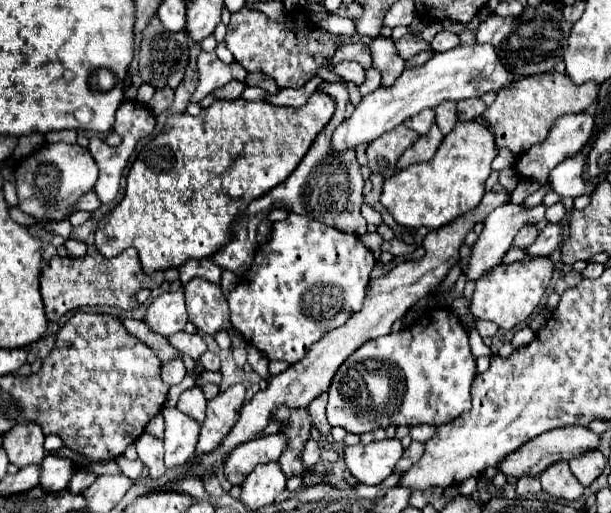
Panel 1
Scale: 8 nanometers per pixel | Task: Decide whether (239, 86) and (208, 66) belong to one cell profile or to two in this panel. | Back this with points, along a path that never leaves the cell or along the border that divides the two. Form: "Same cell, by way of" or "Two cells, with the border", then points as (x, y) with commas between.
Two cells, with the border (200, 102), (207, 95), (210, 95), (211, 91), (216, 91), (219, 87), (224, 87), (233, 79)

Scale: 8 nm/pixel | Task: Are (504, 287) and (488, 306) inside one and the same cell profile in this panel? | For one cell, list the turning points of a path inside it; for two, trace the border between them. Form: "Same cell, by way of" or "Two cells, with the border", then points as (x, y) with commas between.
Same cell, by way of (499, 297)

